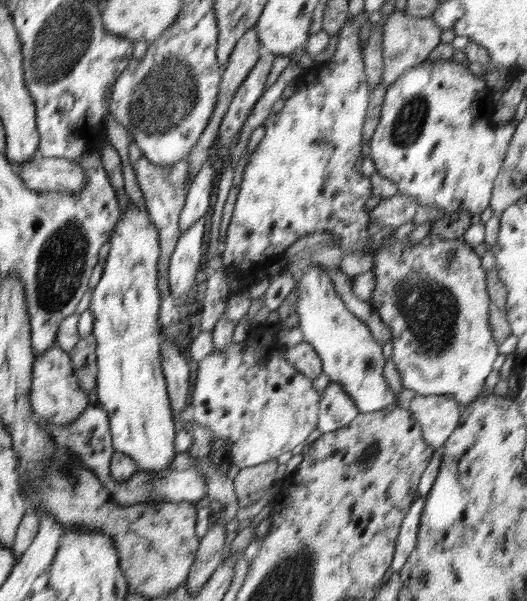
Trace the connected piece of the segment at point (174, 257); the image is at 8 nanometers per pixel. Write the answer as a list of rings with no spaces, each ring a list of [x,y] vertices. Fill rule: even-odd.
[[[206,214],[203,215],[199,221],[194,223],[194,225],[188,229],[186,234],[180,235],[177,244],[175,245],[175,250],[171,255],[169,264],[169,288],[172,297],[187,297],[190,287],[195,283],[196,272],[198,267],[200,267],[200,261],[202,259],[202,243],[204,243],[204,235],[206,235]]]

